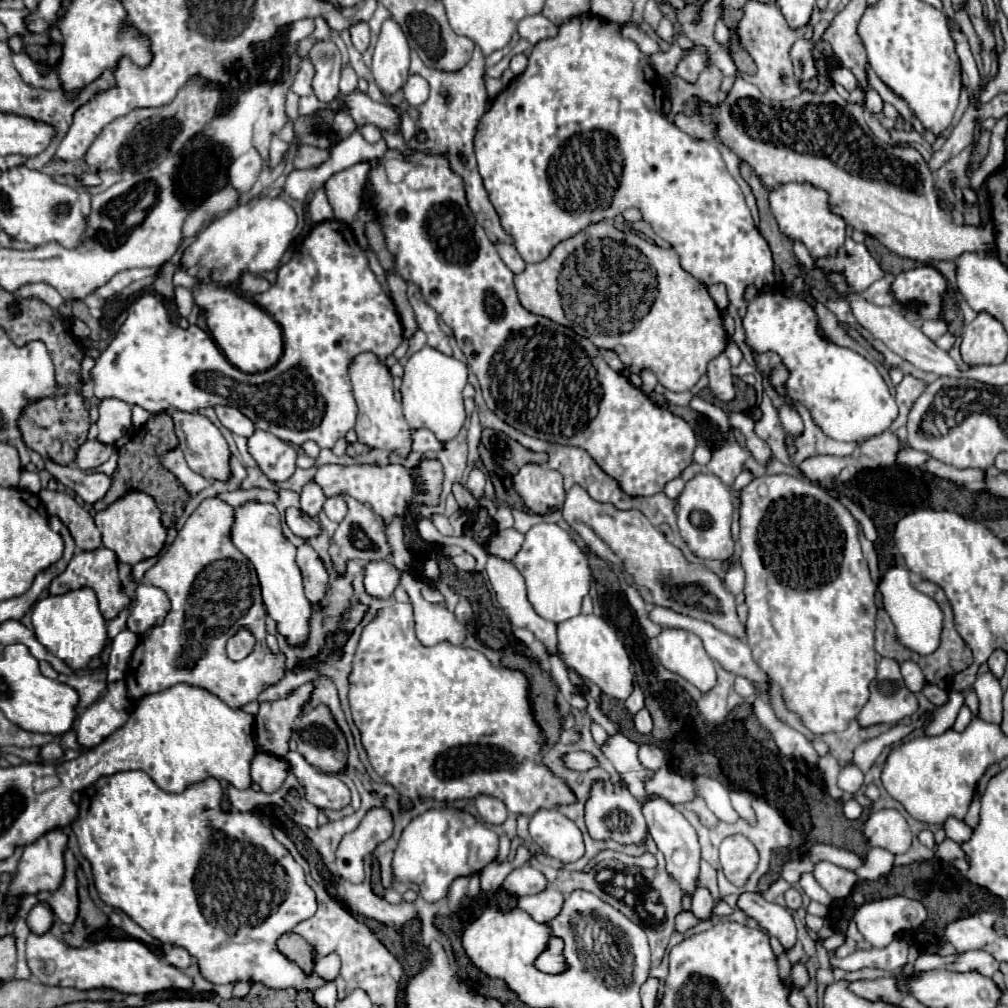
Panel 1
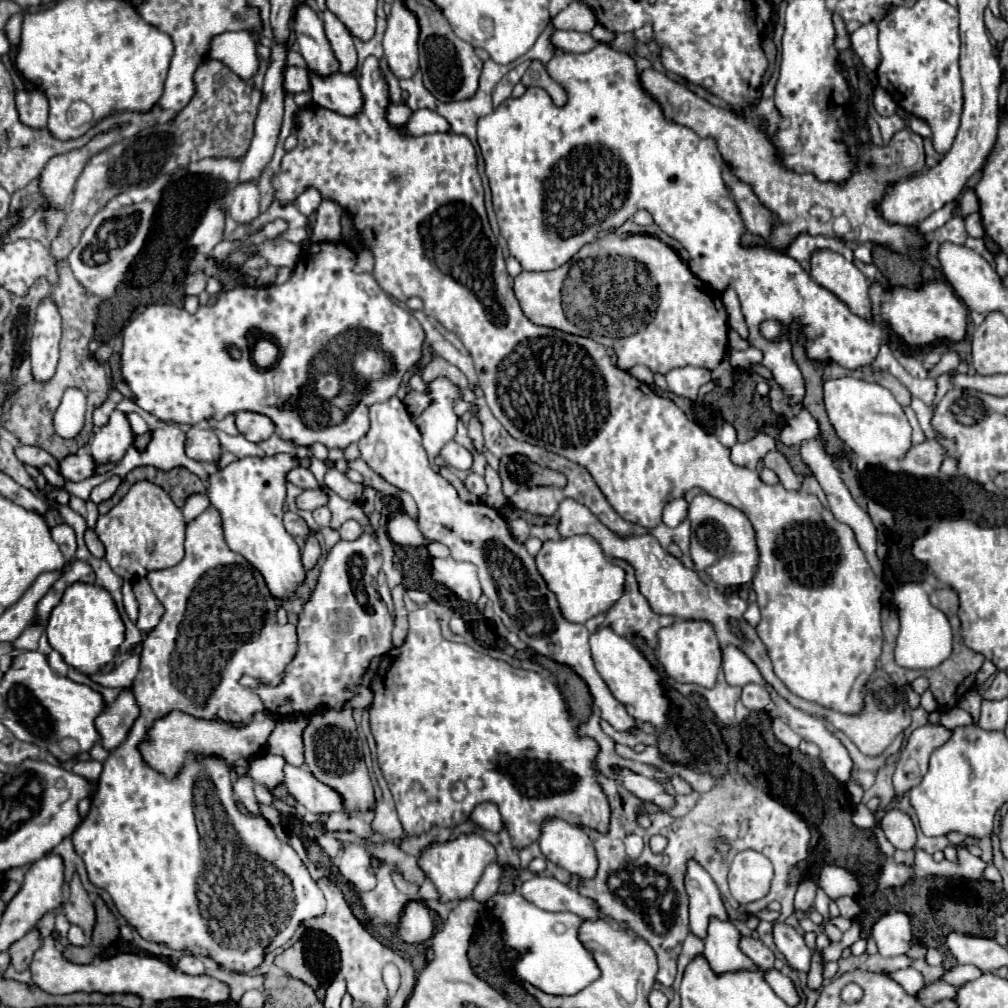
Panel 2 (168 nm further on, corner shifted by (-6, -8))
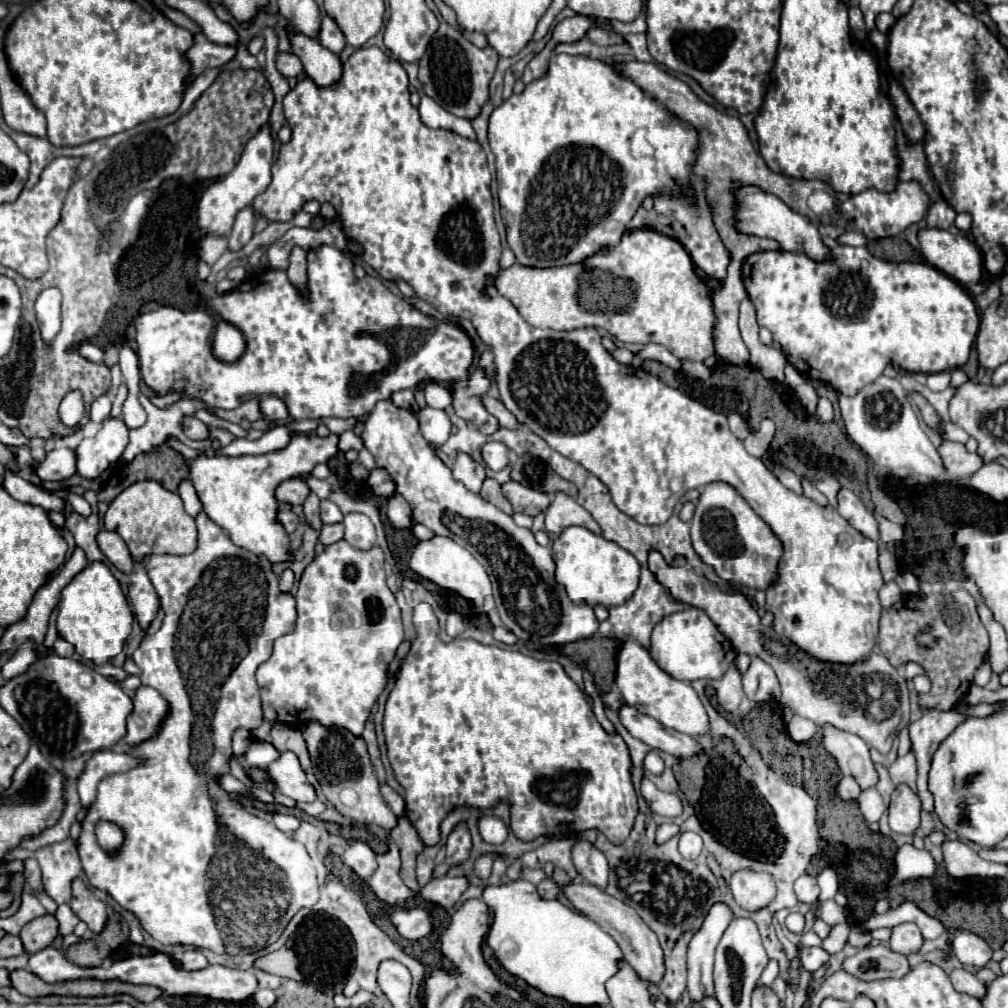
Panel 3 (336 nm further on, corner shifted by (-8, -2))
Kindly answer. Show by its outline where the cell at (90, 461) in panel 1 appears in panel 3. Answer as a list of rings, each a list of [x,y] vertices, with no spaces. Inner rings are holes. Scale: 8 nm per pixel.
[[[54,448],[42,462],[34,462],[34,474],[40,480],[66,480],[76,474],[76,458],[70,448]]]

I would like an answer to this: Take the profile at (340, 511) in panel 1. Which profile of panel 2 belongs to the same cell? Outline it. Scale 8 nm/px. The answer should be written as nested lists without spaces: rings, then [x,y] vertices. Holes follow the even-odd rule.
[[[346,520],[342,526],[340,526],[340,536],[342,540],[356,540],[356,536],[360,536],[362,532],[362,526],[356,522],[356,520]]]

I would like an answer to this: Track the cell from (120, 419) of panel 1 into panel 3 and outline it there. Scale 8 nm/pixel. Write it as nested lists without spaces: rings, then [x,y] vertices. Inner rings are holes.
[[[108,418],[92,438],[84,438],[76,448],[76,472],[86,480],[96,480],[112,462],[120,460],[128,442],[128,428],[122,420]]]

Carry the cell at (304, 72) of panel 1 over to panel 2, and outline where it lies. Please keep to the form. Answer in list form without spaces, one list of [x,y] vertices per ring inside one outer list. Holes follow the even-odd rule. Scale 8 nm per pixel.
[[[288,68],[284,74],[284,88],[292,94],[310,90],[310,72],[306,68]]]

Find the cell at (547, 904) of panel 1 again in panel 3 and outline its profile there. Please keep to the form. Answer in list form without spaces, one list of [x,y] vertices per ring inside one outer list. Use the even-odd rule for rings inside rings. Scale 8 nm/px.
[[[526,880],[486,886],[482,890],[482,900],[494,910],[488,946],[510,974],[526,980],[548,996],[564,998],[572,1004],[610,1004],[606,982],[618,972],[618,964],[624,956],[616,940],[598,924],[558,900],[540,898],[536,886]]]

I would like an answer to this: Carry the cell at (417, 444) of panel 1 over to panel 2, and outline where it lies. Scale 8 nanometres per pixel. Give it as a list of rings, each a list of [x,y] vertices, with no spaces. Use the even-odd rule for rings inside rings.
[[[448,442],[440,450],[440,458],[444,458],[446,466],[458,468],[458,470],[470,470],[470,466],[472,466],[472,452],[456,442]]]

